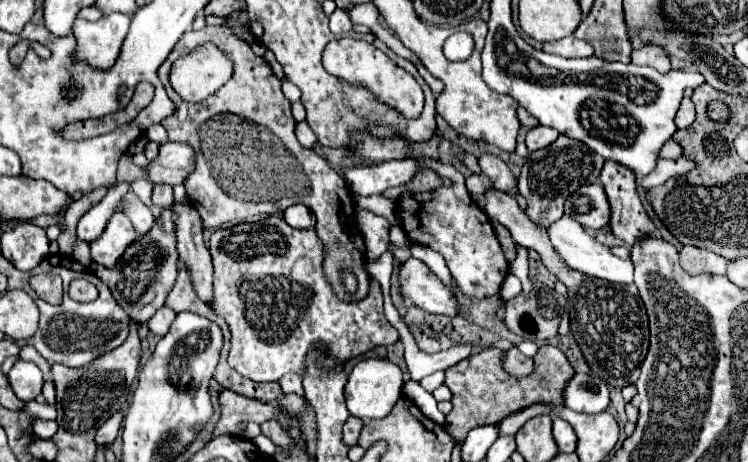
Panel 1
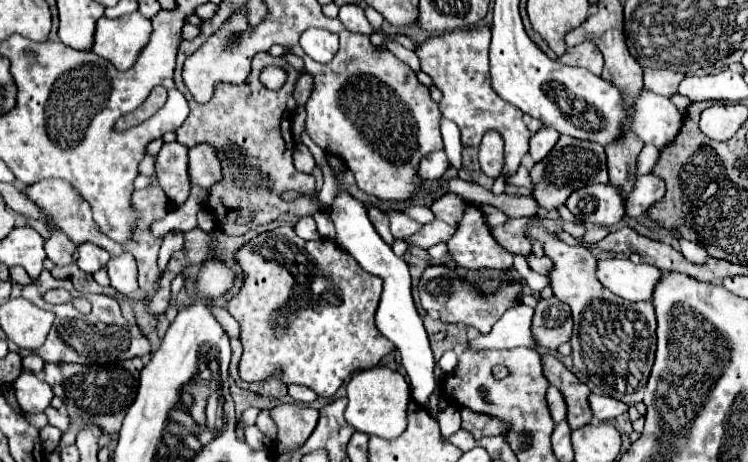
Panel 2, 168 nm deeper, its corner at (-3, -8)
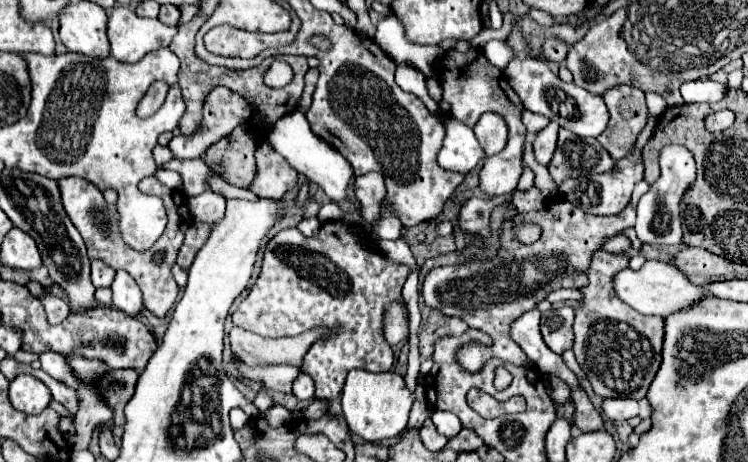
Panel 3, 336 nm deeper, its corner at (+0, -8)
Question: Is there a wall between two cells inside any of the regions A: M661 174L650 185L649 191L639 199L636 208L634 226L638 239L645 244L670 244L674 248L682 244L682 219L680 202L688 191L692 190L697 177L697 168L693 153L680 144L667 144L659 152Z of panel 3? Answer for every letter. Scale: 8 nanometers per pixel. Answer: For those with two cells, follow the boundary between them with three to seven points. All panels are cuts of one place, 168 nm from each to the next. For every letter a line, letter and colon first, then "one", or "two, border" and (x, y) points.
A: one

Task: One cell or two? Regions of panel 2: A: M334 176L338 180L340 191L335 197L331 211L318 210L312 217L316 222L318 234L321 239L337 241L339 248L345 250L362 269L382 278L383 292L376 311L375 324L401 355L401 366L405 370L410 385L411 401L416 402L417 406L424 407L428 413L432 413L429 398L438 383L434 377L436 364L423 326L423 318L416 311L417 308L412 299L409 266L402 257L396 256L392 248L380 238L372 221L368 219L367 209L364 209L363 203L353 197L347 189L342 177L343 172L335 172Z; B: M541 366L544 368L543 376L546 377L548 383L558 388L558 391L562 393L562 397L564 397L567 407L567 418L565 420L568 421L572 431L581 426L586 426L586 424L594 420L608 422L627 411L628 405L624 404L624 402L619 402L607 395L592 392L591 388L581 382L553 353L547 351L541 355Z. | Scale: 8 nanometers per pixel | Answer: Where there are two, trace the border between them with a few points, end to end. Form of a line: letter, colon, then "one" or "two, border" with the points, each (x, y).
A: two, border (329, 212), (329, 217), (335, 227), (335, 238), (337, 240)
B: two, border (591, 391), (587, 395), (587, 402), (594, 419)

